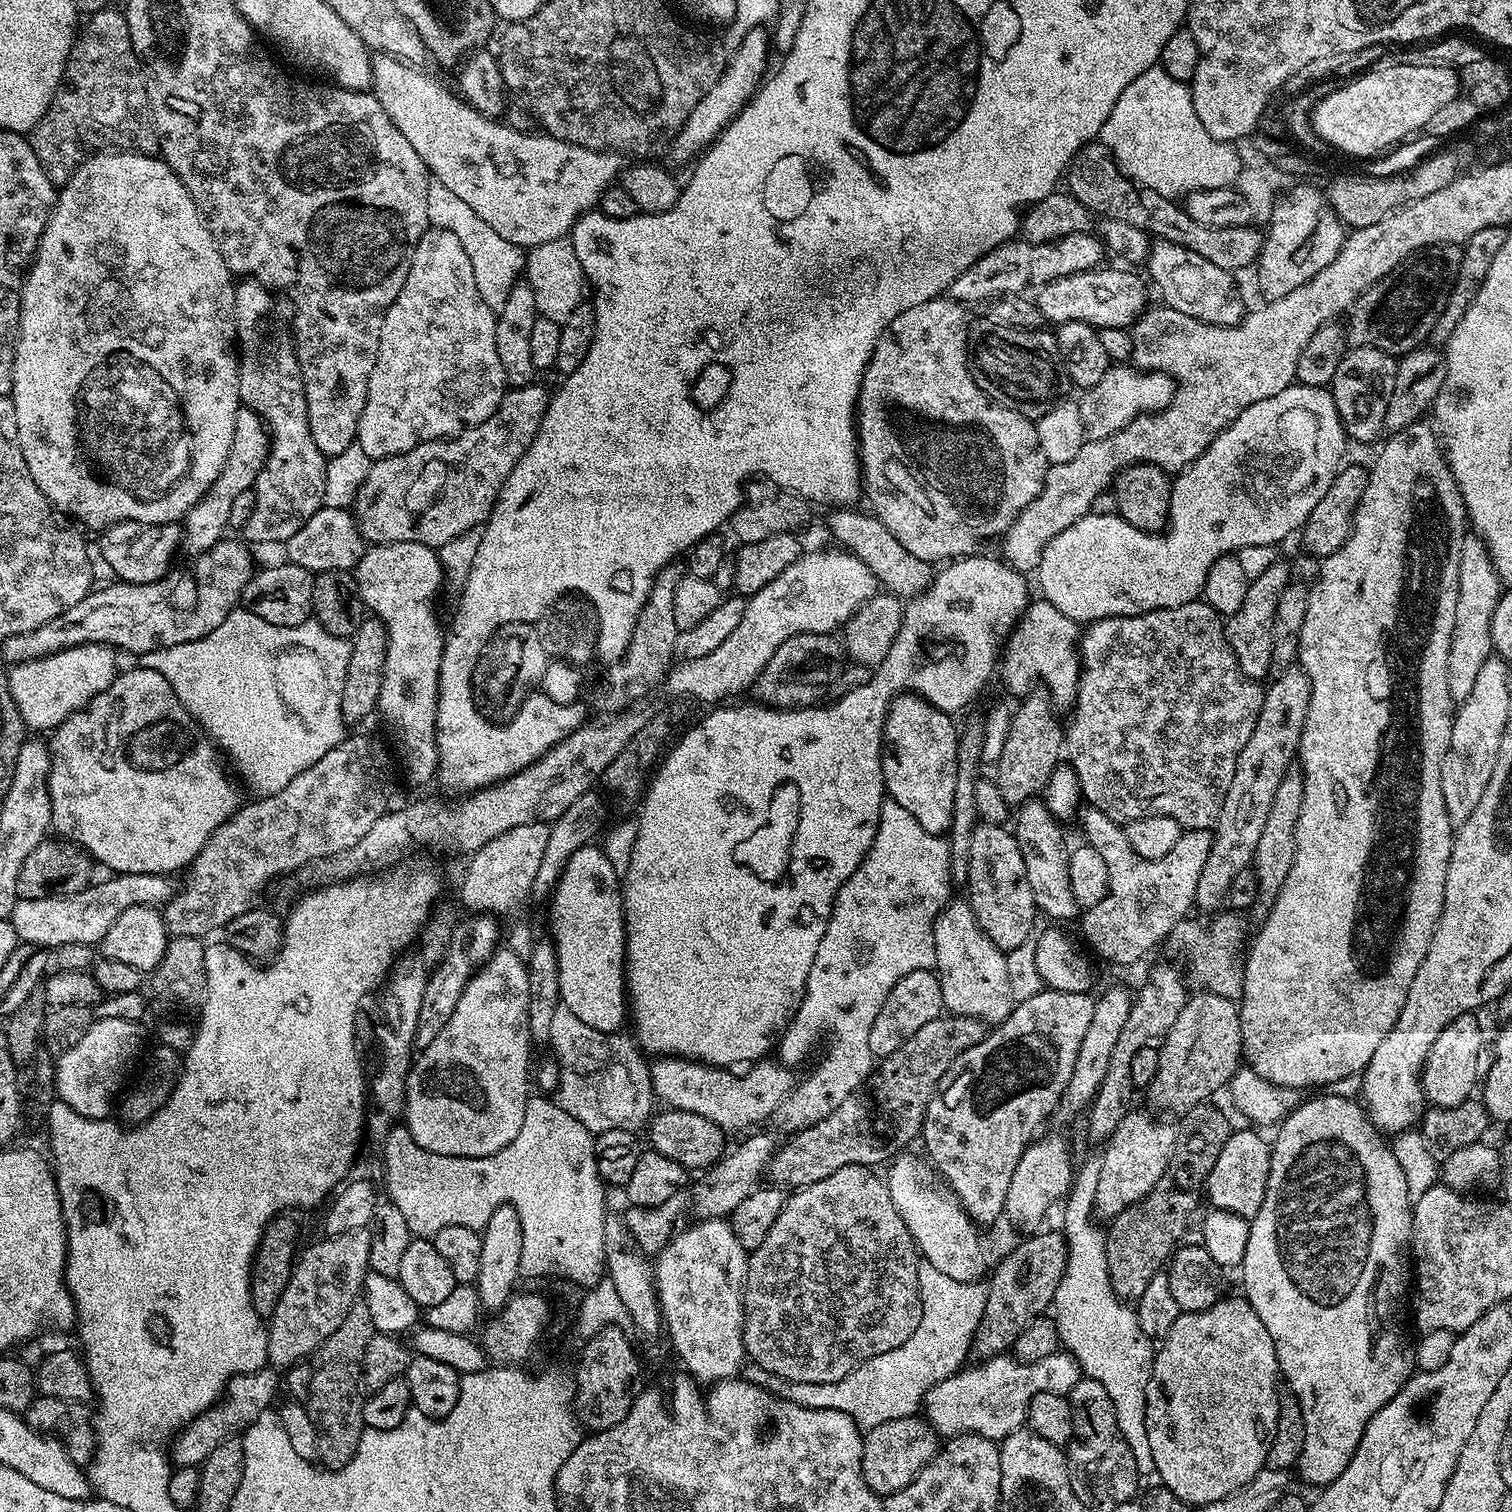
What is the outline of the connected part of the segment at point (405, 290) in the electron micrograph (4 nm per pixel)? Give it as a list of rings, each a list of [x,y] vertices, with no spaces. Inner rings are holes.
[[[432,228],[422,234],[418,246],[412,255],[410,270],[406,274],[406,282],[402,282],[402,290],[398,290],[398,298],[386,310],[380,341],[378,342],[378,358],[374,362],[374,370],[370,374],[370,386],[366,390],[366,406],[362,410],[362,418],[356,427],[355,443],[368,455],[369,461],[375,462],[387,456],[397,456],[403,452],[414,450],[414,446],[424,444],[427,440],[447,440],[465,432],[467,428],[486,422],[498,410],[506,391],[504,367],[498,358],[498,346],[494,342],[494,326],[496,312],[478,294],[478,286],[474,286],[474,270],[470,267],[470,258],[466,258],[466,250],[462,250],[462,242],[450,234],[445,228]]]

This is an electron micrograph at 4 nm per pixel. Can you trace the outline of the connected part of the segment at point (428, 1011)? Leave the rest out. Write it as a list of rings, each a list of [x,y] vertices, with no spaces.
[[[468,914],[457,923],[450,948],[436,968],[431,969],[422,997],[421,1010],[418,1015],[416,1045],[422,1050],[442,1034],[442,1026],[450,1022],[454,1010],[458,1006],[458,998],[462,998],[462,990],[470,982],[470,978],[482,965],[492,957],[502,944],[501,921],[491,914]]]

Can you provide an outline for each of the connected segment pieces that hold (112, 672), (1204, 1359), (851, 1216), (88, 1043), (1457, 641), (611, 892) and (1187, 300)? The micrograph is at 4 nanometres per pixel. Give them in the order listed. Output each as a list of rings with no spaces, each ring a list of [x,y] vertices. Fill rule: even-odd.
[[[87,644],[86,646],[67,648],[44,658],[15,665],[8,672],[8,685],[10,686],[10,694],[18,706],[18,714],[22,714],[24,719],[25,729],[32,731],[33,728],[36,731],[33,733],[36,734],[44,734],[40,732],[51,733],[62,721],[70,718],[70,714],[85,708],[117,676],[116,656],[117,653],[106,644]]]
[[[1228,1294],[1214,1306],[1210,1306],[1210,1310],[1181,1312],[1179,1318],[1174,1322],[1174,1326],[1170,1326],[1170,1330],[1162,1338],[1162,1343],[1155,1349],[1155,1358],[1152,1377],[1146,1390],[1148,1401],[1144,1413],[1146,1414],[1146,1438],[1150,1438],[1150,1454],[1154,1458],[1155,1475],[1157,1477],[1160,1475],[1159,1483],[1172,1491],[1185,1506],[1218,1502],[1222,1498],[1234,1494],[1234,1490],[1246,1486],[1246,1482],[1253,1480],[1266,1467],[1270,1442],[1274,1438],[1278,1426],[1280,1392],[1278,1387],[1276,1388],[1276,1380],[1278,1384],[1280,1363],[1276,1361],[1276,1347],[1270,1338],[1270,1330],[1266,1330],[1262,1318],[1258,1318],[1258,1314],[1250,1306],[1248,1299],[1240,1294],[1237,1296]]]
[[[855,1164],[842,1166],[842,1170],[834,1170],[830,1178],[822,1178],[822,1182],[814,1182],[805,1188],[797,1188],[785,1199],[778,1218],[774,1218],[774,1226],[756,1248],[751,1249],[748,1257],[748,1279],[744,1282],[744,1351],[752,1364],[762,1366],[770,1374],[778,1374],[785,1382],[838,1382],[838,1378],[846,1378],[862,1362],[874,1358],[878,1354],[886,1354],[886,1350],[894,1350],[918,1330],[918,1322],[922,1318],[922,1302],[918,1294],[918,1253],[916,1243],[912,1240],[910,1230],[906,1230],[906,1222],[894,1210],[894,1202],[890,1202],[887,1183],[875,1176],[871,1167]]]
[[[93,1019],[90,1030],[86,1030],[86,1034],[82,1034],[74,1046],[59,1053],[54,1064],[54,1092],[59,1100],[70,1106],[73,1114],[88,1120],[103,1120],[111,1113],[108,1112],[111,1108],[113,1111],[114,1101],[121,1091],[120,1083],[132,1059],[140,1052],[140,1027],[135,1020]]]
[[[1465,535],[1462,558],[1458,562],[1458,606],[1454,606],[1454,634],[1450,638],[1450,658],[1446,658],[1446,687],[1454,702],[1470,698],[1478,670],[1482,670],[1482,666],[1489,663],[1493,655],[1490,622],[1494,618],[1494,606],[1498,606],[1501,595],[1500,576],[1492,565],[1488,547],[1479,536]]]
[[[595,843],[582,846],[570,854],[566,866],[552,889],[552,933],[558,960],[558,990],[560,1002],[577,1018],[602,1032],[619,1033],[630,1016],[630,1005],[626,991],[626,946],[628,935],[624,929],[624,893],[621,877],[610,866],[603,847]]]
[[[1156,240],[1148,250],[1147,268],[1147,279],[1156,283],[1164,299],[1161,301],[1182,314],[1190,314],[1190,318],[1198,318],[1214,326],[1230,326],[1246,315],[1244,300],[1236,289],[1237,277],[1222,270],[1222,266],[1214,266],[1214,262],[1206,262],[1202,254],[1186,250],[1186,246],[1178,246],[1169,240]]]

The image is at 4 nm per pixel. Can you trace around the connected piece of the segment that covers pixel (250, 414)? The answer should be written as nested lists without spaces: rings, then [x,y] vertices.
[[[241,406],[234,418],[234,442],[230,442],[230,454],[226,454],[226,462],[222,462],[222,470],[218,478],[202,494],[199,502],[185,514],[182,521],[182,548],[191,554],[199,554],[210,550],[229,531],[230,509],[238,499],[238,494],[249,491],[255,485],[258,474],[268,457],[270,437],[268,429],[260,415],[252,409]]]

